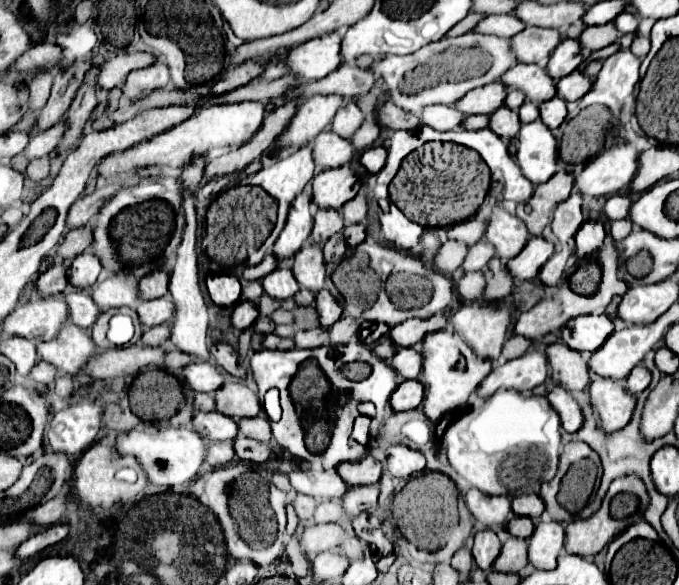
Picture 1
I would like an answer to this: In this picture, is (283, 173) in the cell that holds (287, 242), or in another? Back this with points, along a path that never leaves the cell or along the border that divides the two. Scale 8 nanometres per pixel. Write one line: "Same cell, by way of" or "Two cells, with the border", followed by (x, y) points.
Two cells, with the border (286, 223), (288, 211), (290, 210), (290, 207), (292, 206), (294, 199), (303, 191)

